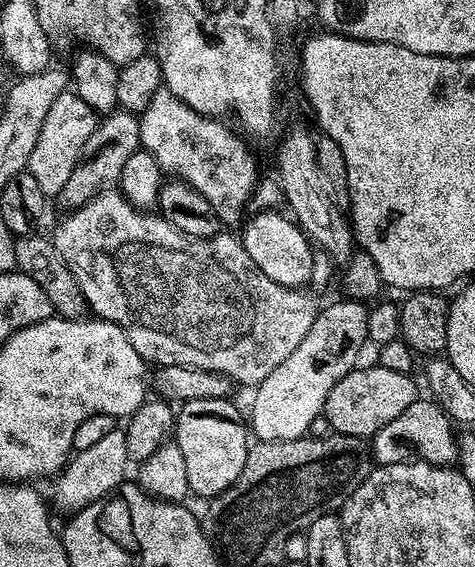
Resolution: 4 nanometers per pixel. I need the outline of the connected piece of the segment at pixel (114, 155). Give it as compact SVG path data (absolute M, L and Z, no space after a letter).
M114 110L104 117L98 123L95 134L87 138L85 155L71 170L71 178L67 178L63 190L59 197L59 203L65 207L65 210L81 208L91 198L98 196L100 192L107 192L116 189L121 183L123 174L123 165L127 158L135 154L141 148L141 121L132 112L122 112Z

